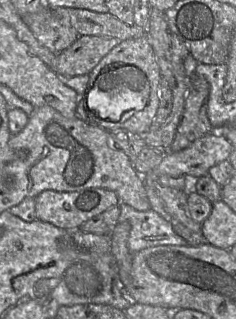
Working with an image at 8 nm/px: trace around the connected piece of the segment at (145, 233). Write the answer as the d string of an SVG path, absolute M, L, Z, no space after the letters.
M119 204L119 223L131 225L128 246L132 254L160 245L187 245L173 229L170 221L153 210L140 211L127 204Z

